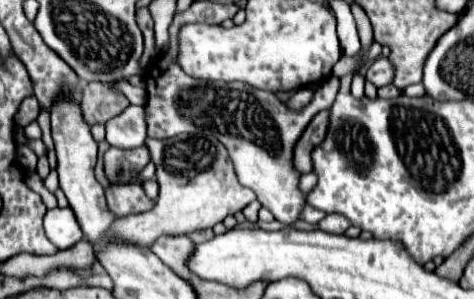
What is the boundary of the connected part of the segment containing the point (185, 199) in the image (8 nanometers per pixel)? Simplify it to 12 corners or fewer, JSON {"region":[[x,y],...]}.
{"region":[[213,135],[145,139],[151,211],[109,235],[149,247],[211,229],[255,193]]}

